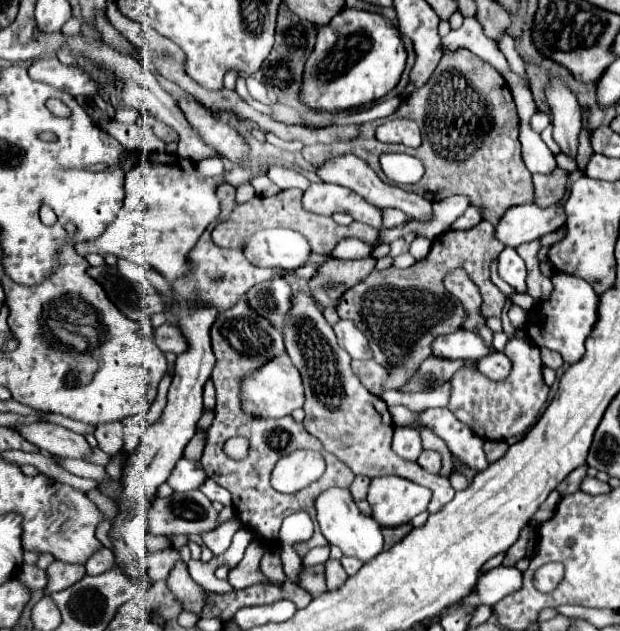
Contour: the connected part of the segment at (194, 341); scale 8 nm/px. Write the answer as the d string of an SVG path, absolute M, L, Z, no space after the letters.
M181 308L179 314L181 314L179 326L183 328L183 334L187 336L189 350L185 352L185 356L177 356L175 374L173 374L173 382L169 386L167 406L163 410L161 420L151 424L145 430L145 434L139 442L139 448L129 456L123 476L121 476L121 482L125 486L123 496L129 500L139 500L143 506L151 504L151 500L155 498L157 486L167 480L167 476L171 474L171 468L175 466L175 460L179 460L183 456L183 448L195 436L195 426L203 412L203 398L201 398L203 384L209 380L211 368L215 364L213 356L211 356L211 340L209 340L209 330L217 318L215 308L201 308L201 310Z

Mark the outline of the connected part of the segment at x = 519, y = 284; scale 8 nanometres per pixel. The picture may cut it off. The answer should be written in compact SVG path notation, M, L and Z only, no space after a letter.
M505 248L499 254L499 278L503 278L507 284L511 284L517 292L527 292L525 288L525 262L521 260L521 256L515 252L515 248Z

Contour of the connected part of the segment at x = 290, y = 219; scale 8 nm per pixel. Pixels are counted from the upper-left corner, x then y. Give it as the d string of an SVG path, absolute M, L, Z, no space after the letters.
M287 188L287 190L281 190L279 194L275 196L253 196L251 200L243 202L243 204L237 204L235 210L231 212L229 220L225 222L219 222L211 236L213 236L213 242L221 248L243 248L247 244L247 240L251 238L251 234L255 234L257 230L265 230L265 228L291 228L291 230L297 230L301 234L307 236L307 240L311 242L311 248L321 254L321 256L329 256L333 252L333 248L345 240L345 238L359 238L367 244L373 244L377 240L377 232L375 228L367 226L367 224L361 224L361 222L351 222L349 226L339 226L331 216L319 216L319 214L311 214L307 210L303 210L301 206L301 196L303 192L297 190L297 188Z

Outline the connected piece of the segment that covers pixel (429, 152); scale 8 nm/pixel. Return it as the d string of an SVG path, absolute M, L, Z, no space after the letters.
M467 48L443 52L443 58L429 82L403 100L397 114L409 116L421 126L423 144L419 148L411 150L403 144L383 144L375 140L373 134L379 126L377 120L363 124L363 136L359 136L359 140L305 146L301 154L317 168L333 160L333 156L355 154L375 172L379 172L379 156L385 152L405 152L417 156L425 166L423 180L403 186L405 190L423 194L431 202L453 194L465 194L471 198L471 204L485 208L483 218L491 224L495 224L507 208L533 202L533 180L521 158L521 144L517 140L519 120L511 92L507 92L503 76Z

